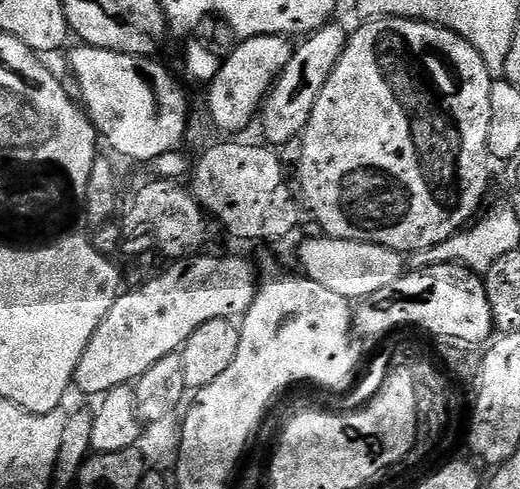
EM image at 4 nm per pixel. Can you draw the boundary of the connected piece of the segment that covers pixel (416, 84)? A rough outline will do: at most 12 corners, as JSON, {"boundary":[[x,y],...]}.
{"boundary":[[364,21],[301,135],[328,238],[433,248],[491,182],[482,56]]}

